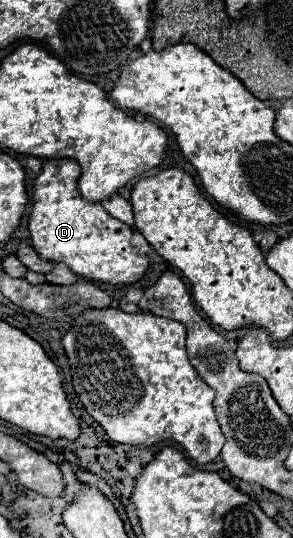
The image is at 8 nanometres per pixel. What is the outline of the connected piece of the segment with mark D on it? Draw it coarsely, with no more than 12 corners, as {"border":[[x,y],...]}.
{"border":[[48,158],[28,216],[36,252],[94,282],[132,284],[132,228],[80,198],[78,162]]}

